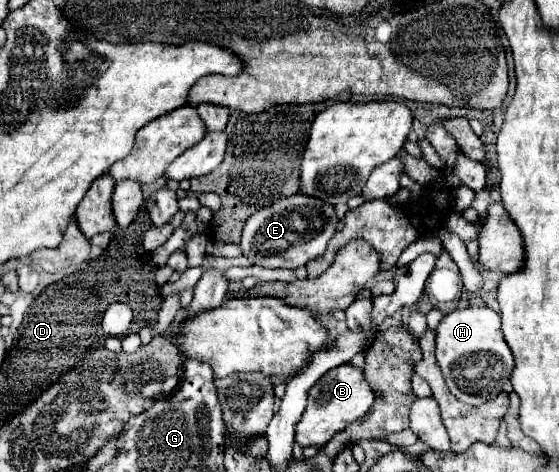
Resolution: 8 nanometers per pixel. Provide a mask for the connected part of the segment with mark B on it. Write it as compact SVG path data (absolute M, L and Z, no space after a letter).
M346 363L332 371L328 371L324 377L320 377L320 383L312 387L312 395L308 395L308 407L302 415L302 421L296 425L296 441L306 445L322 447L326 441L330 441L338 431L348 427L352 421L366 415L366 411L374 403L374 389L368 385L366 375L362 369Z

